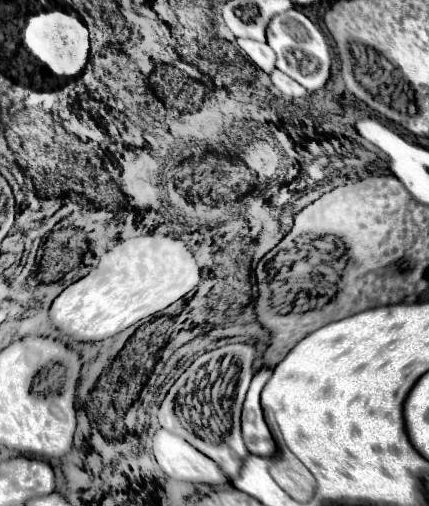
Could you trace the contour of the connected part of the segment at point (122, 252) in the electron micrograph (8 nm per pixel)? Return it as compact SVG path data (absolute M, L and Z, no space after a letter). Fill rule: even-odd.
M150 233L150 235L144 235L144 237L120 241L114 249L106 251L100 257L98 265L86 277L74 281L70 287L66 287L54 299L54 303L50 307L50 317L52 317L54 327L62 335L72 337L78 343L82 343L82 341L102 341L102 339L114 337L116 333L128 329L130 325L134 325L142 319L156 317L168 305L186 297L198 283L200 283L200 269L196 265L192 251L188 249L188 245L182 239L172 237L172 235Z

